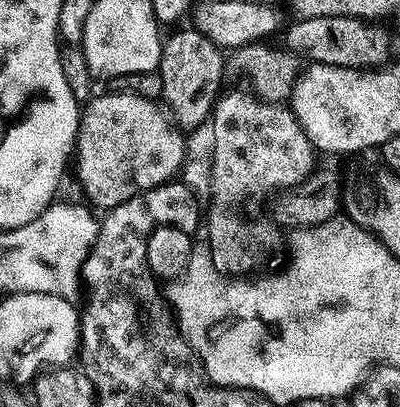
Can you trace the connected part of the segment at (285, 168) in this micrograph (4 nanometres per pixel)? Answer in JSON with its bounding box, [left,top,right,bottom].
[204,89,316,279]

